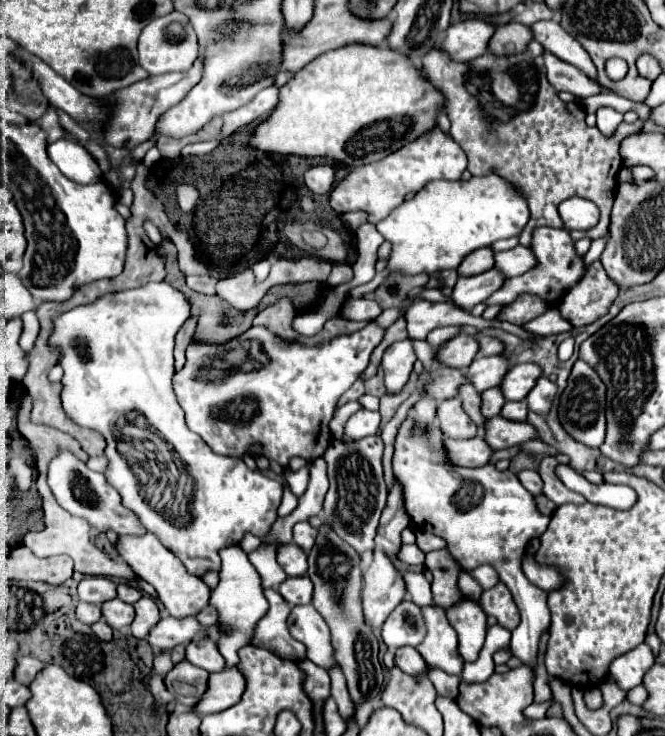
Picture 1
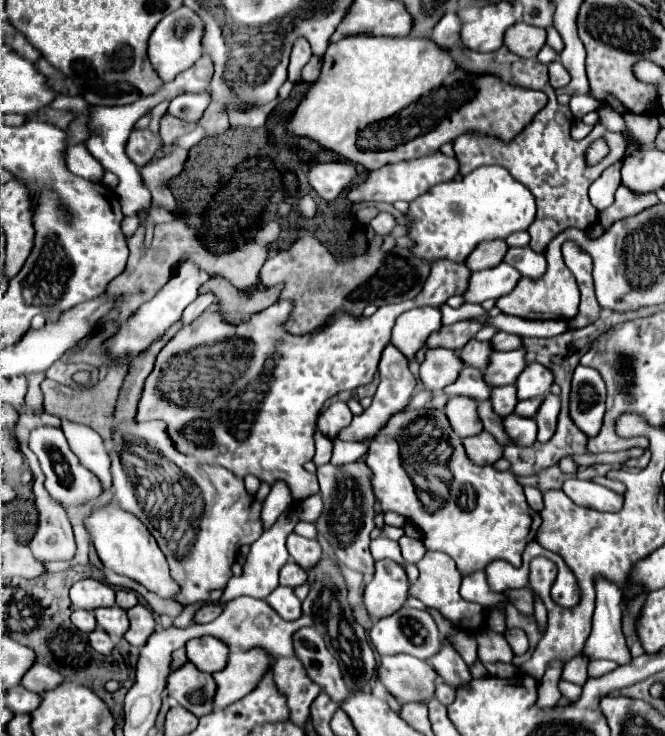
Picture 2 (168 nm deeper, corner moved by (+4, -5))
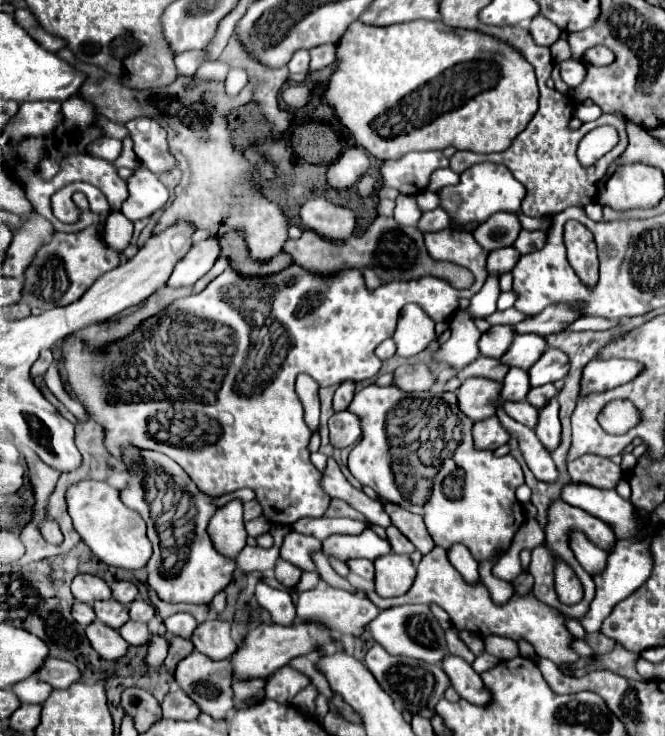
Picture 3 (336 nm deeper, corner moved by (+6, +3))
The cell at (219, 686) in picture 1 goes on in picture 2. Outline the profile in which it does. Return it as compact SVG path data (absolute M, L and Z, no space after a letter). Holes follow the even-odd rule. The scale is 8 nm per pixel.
M249 650L249 652L231 652L229 662L221 672L215 672L213 678L217 682L215 706L225 708L237 702L241 696L247 696L261 676L265 676L265 668L273 666L273 658L265 650Z

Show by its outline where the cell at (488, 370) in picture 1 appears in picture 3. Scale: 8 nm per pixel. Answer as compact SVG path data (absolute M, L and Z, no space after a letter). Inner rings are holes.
M523 334L523 336L515 336L515 340L511 342L509 350L499 358L501 364L507 364L509 368L523 368L529 370L545 352L545 344L543 338L537 334Z

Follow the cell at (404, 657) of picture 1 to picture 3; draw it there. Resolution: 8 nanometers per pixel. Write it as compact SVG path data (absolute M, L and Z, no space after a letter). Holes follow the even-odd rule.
M375 644L369 648L369 652L365 656L365 666L377 678L379 686L393 698L393 702L399 710L407 710L411 714L421 714L425 718L431 718L439 698L443 696L443 692L449 684L449 678L441 670L439 664L429 664L429 662L415 660L409 656L391 656L385 648L381 648L381 644Z

